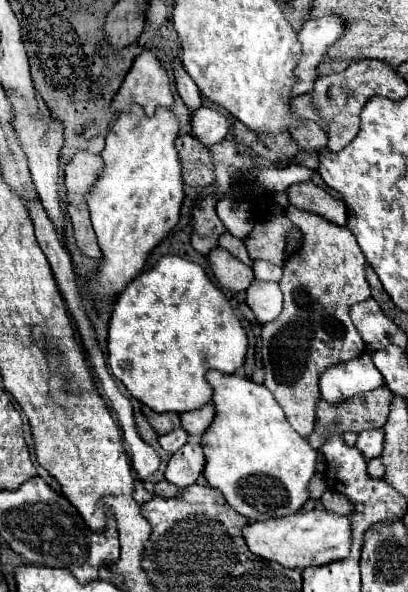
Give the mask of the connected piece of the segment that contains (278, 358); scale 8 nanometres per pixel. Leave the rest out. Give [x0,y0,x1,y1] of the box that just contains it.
[263,205,371,439]

